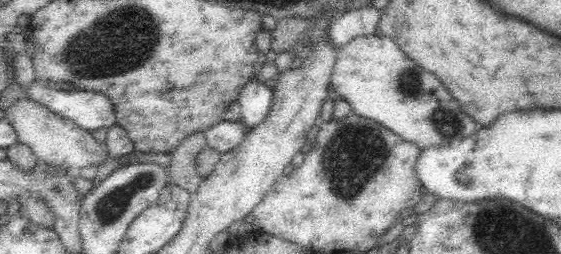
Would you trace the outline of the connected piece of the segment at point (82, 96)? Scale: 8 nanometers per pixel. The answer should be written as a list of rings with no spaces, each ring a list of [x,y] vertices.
[[[35,79],[26,85],[25,95],[89,133],[97,129],[110,129],[117,121],[116,105],[101,92],[59,90]]]

